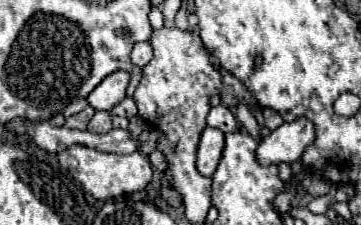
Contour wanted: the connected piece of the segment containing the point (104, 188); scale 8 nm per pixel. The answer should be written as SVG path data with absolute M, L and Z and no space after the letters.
M74 145L58 153L58 161L68 173L72 173L74 179L82 183L84 191L88 191L94 199L114 199L126 193L136 193L146 189L148 183L152 181L152 167L140 151L130 155L114 155L114 153L102 153L82 145Z

